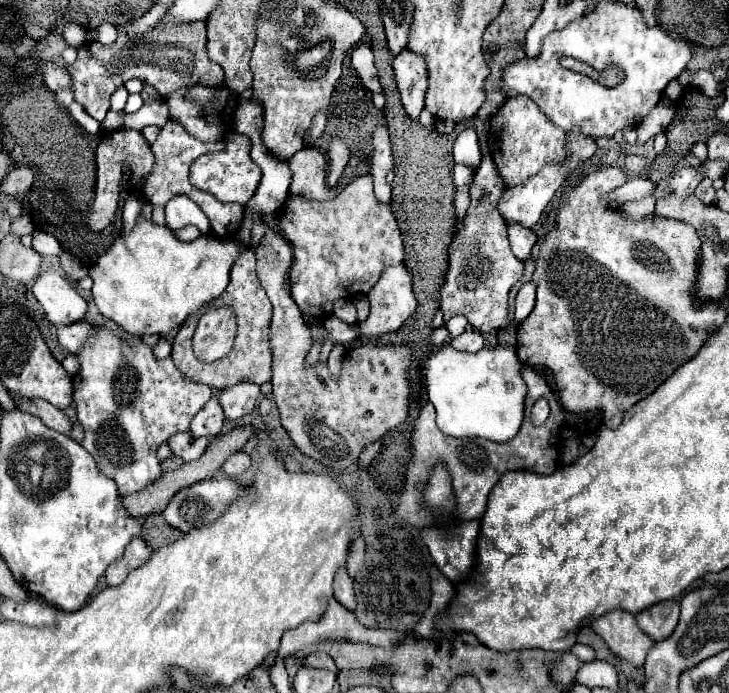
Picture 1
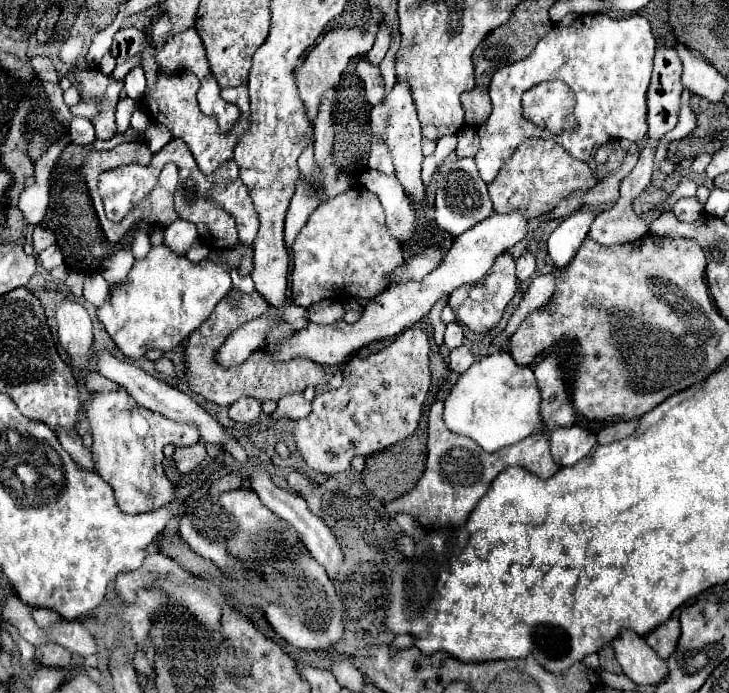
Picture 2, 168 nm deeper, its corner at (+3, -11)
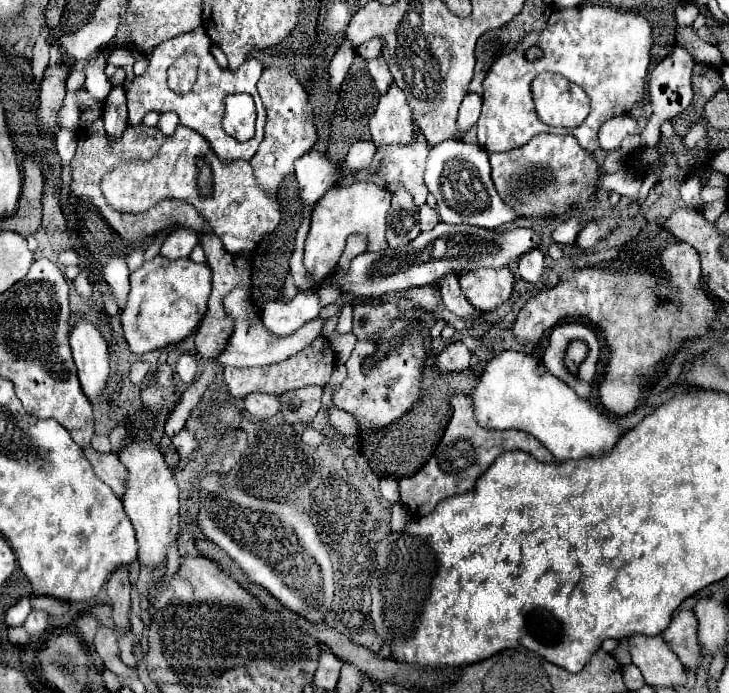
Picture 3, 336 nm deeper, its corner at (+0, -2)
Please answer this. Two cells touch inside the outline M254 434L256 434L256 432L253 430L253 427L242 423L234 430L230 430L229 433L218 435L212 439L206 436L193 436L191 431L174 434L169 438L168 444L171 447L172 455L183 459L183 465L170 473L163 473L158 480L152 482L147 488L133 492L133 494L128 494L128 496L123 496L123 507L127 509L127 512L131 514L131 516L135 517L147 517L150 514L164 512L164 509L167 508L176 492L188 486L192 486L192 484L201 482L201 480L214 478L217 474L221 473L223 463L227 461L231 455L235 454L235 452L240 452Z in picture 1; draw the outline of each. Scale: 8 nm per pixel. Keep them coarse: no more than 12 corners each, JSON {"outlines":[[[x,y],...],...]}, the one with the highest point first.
{"outlines":[[[241,423],[198,460],[123,496],[131,516],[164,512],[176,492],[221,473],[256,432]],[[176,433],[168,440],[172,455],[184,463],[198,460],[210,438]]]}

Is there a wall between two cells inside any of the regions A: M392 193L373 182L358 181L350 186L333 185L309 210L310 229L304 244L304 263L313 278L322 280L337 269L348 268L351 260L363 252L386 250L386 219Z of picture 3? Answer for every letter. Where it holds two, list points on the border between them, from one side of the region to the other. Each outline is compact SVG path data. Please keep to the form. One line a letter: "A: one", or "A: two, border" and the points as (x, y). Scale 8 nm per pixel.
A: two, border (367, 250), (366, 237), (362, 233), (352, 233), (345, 241), (338, 264)

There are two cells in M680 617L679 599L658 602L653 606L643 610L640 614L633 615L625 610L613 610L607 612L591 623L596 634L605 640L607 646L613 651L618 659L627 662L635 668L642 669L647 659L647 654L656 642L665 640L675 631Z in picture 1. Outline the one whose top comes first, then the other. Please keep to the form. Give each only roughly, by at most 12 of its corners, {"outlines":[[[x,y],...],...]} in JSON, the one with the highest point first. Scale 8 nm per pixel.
{"outlines":[[[679,599],[658,602],[636,614],[655,643],[677,627]],[[607,612],[591,623],[618,659],[642,669],[655,640],[636,615]]]}

